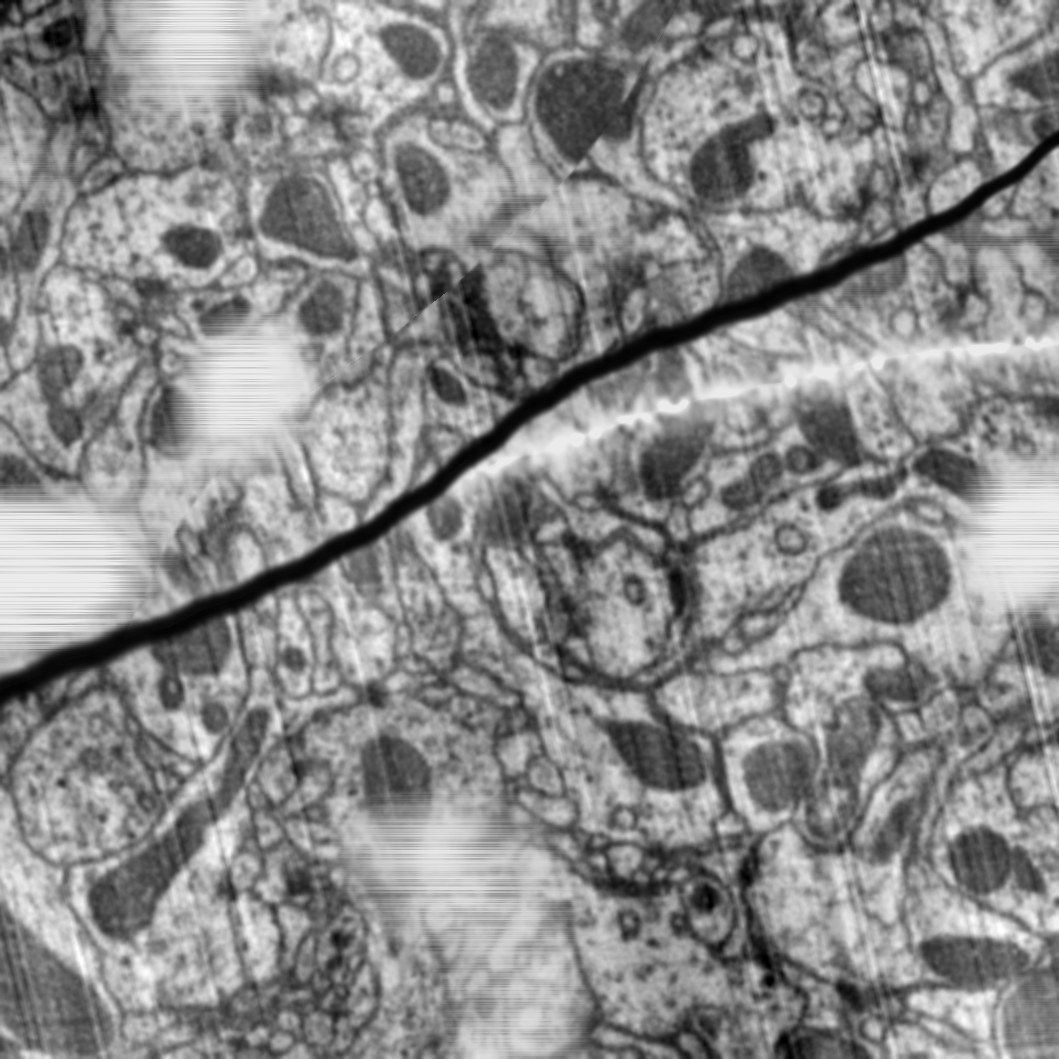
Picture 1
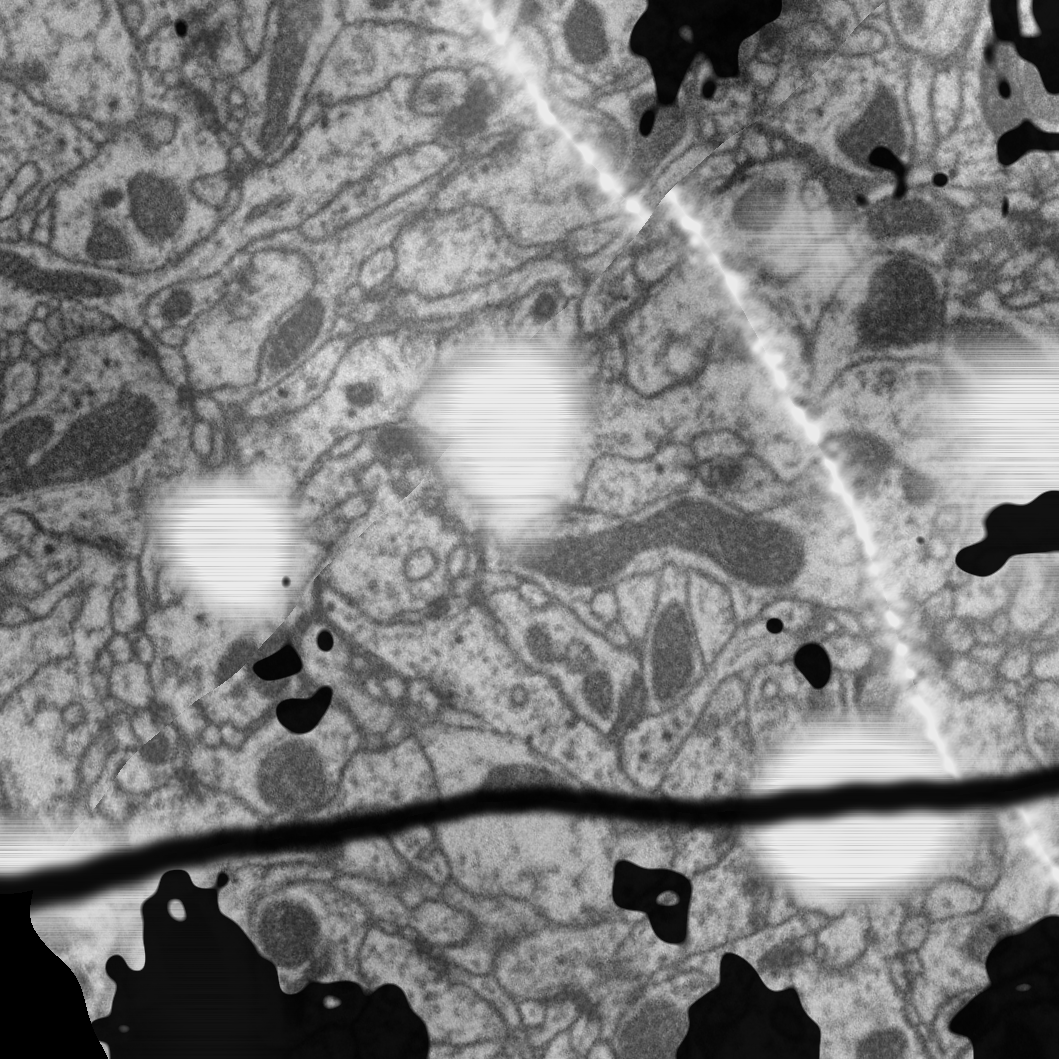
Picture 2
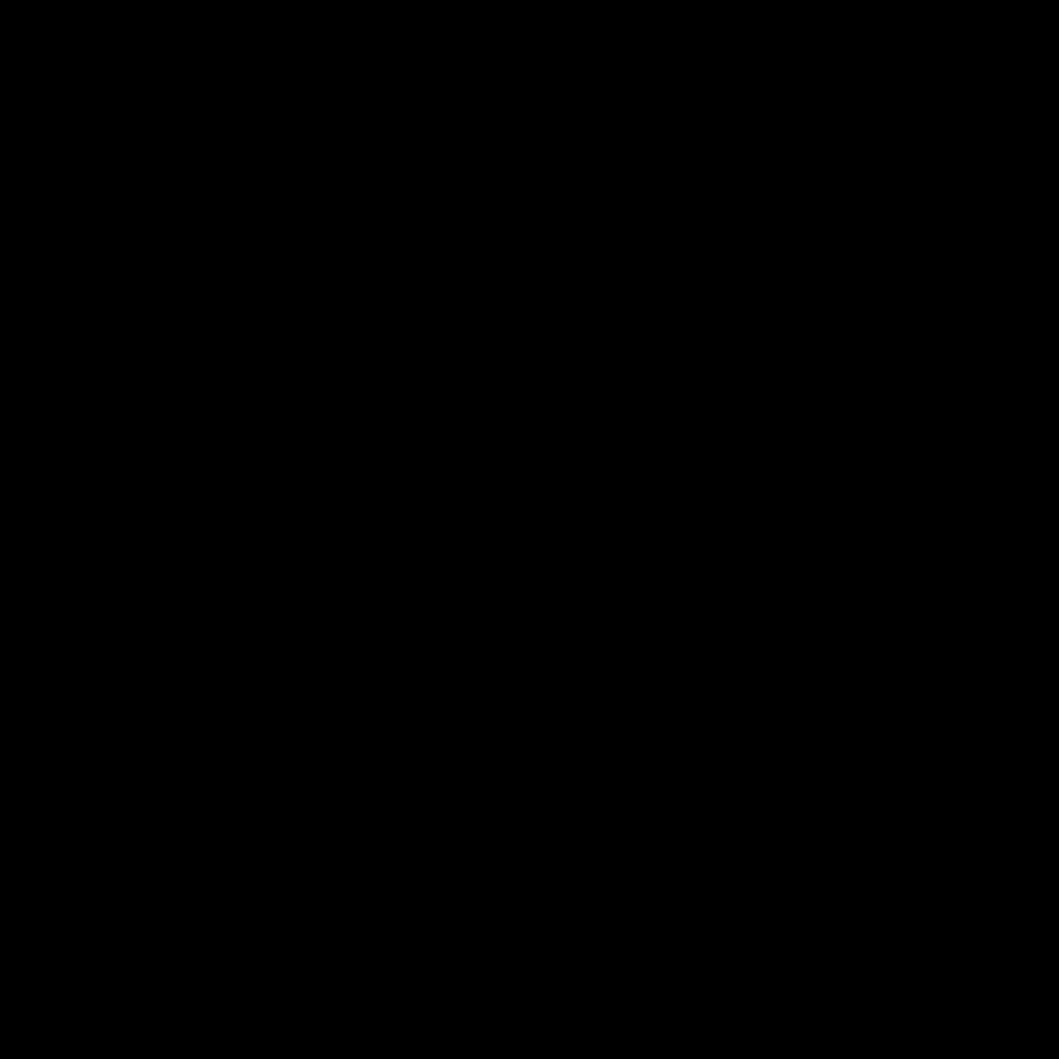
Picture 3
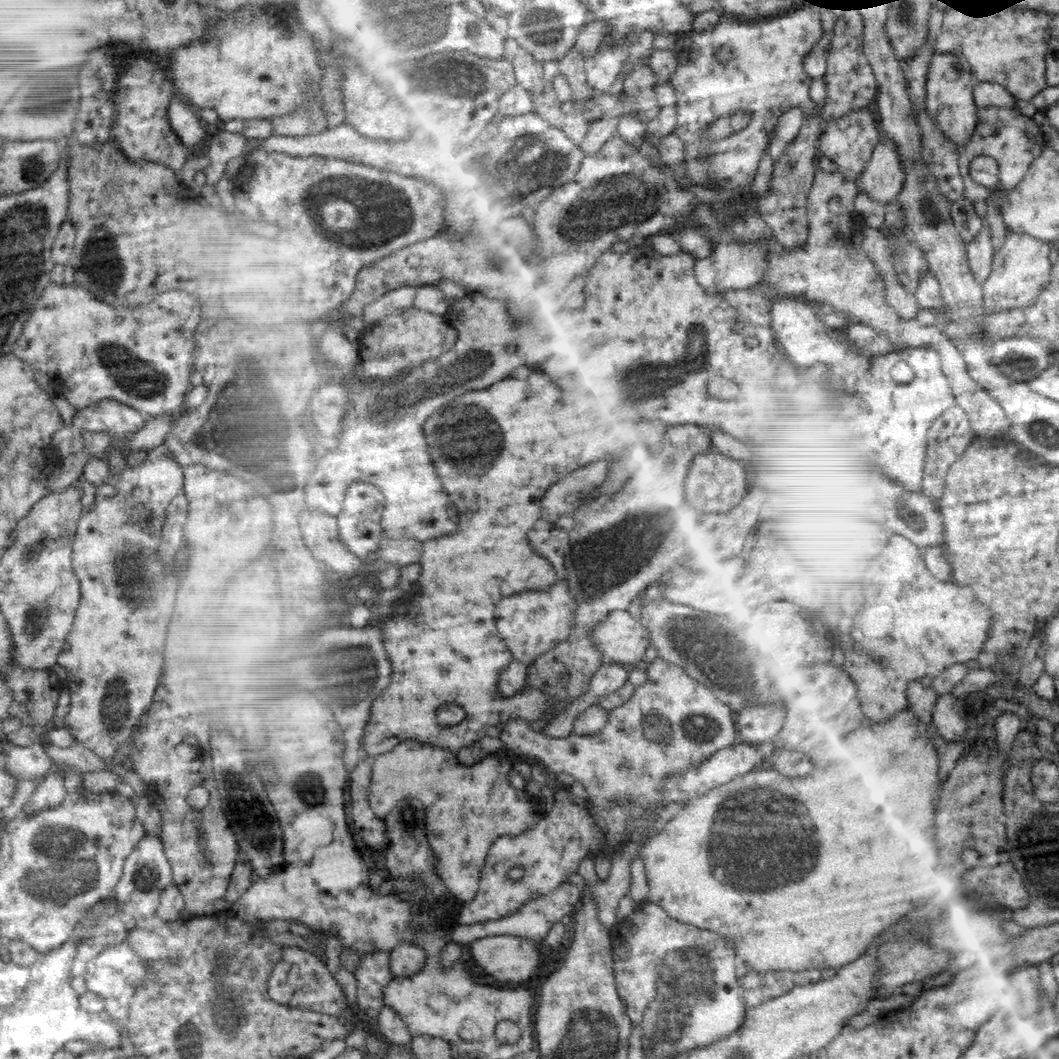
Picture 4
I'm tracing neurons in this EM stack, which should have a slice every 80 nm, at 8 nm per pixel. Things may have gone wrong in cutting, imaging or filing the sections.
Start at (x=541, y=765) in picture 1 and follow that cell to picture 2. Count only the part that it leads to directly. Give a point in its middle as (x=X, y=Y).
(x=172, y=580)

